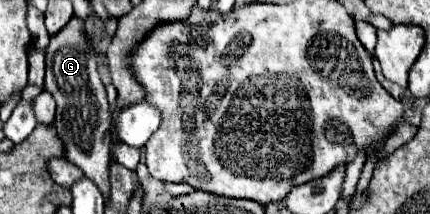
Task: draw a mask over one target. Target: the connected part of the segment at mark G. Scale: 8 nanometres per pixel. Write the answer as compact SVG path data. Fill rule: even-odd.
M71 19L57 35L51 37L47 47L47 75L45 91L49 91L57 103L57 115L53 127L65 145L65 157L75 163L87 177L91 177L109 197L109 161L111 161L111 109L107 109L107 93L97 73L95 55L89 55L89 43L79 19Z

